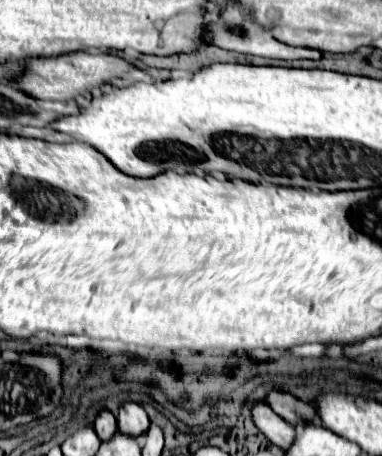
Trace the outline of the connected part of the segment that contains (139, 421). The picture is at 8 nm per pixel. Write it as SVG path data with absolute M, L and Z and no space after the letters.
M122 401L118 415L116 415L116 421L118 421L118 431L134 435L134 437L144 435L150 425L146 411L134 401Z

